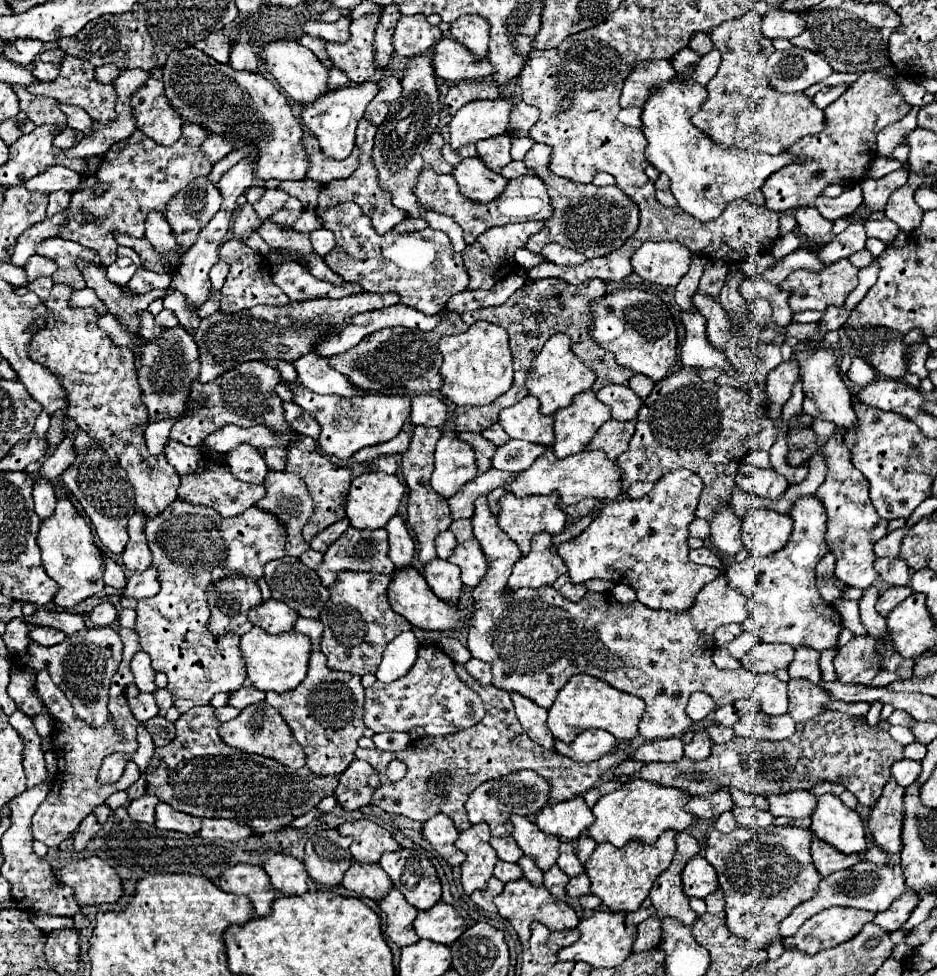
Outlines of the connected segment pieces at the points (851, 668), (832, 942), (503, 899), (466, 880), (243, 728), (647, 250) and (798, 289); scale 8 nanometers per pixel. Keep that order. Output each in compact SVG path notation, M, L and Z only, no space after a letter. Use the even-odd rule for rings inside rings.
M855 636L845 646L839 646L833 658L837 680L843 684L869 684L883 670L881 660L879 640L875 636Z
M825 908L823 912L811 916L795 936L785 938L783 944L795 946L807 954L837 946L851 940L867 922L875 918L875 912L857 908Z
M525 878L515 880L515 882L507 882L503 892L493 902L497 906L499 916L513 924L513 928L519 934L521 942L525 942L529 938L529 932L531 932L529 924L531 922L541 922L549 930L571 930L571 928L575 928L579 924L579 918L577 918L575 910L567 902L551 896L551 892L545 886L529 884Z
M485 822L475 824L463 830L455 842L455 846L465 852L465 862L461 864L461 884L465 894L473 894L475 890L485 890L489 878L493 876L493 866L497 862L497 854L489 844L489 826Z
M259 702L259 704L251 704L247 708L243 708L241 714L235 720L229 720L229 722L225 722L219 728L219 736L229 746L239 748L243 752L261 754L261 756L267 756L267 758L275 758L281 764L289 766L289 768L303 768L305 766L303 748L295 742L289 726L281 718L281 714L275 708L271 708L267 702Z
M645 242L633 254L631 264L641 278L673 288L689 270L691 252L677 242Z
M839 260L819 272L795 270L779 284L779 288L783 288L785 292L791 292L789 308L793 314L803 312L803 310L823 312L827 306L841 306L845 302L845 298L857 288L857 272L859 272L859 268L853 266L849 260Z

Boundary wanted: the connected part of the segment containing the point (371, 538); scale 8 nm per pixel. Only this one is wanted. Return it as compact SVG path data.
M349 526L343 536L339 536L339 540L335 540L335 544L331 544L331 548L325 552L323 564L317 568L317 574L323 582L323 586L331 586L335 584L335 578L339 576L339 572L345 570L357 570L357 572L379 572L379 574L393 574L395 566L389 560L387 554L387 530L385 528L377 528L377 530L357 530L353 526Z

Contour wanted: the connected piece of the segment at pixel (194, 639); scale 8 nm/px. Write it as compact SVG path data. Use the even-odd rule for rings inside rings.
M177 498L159 516L145 516L145 536L153 554L151 566L157 568L161 590L153 598L137 602L135 632L139 634L143 650L153 660L153 670L167 674L167 690L173 696L173 706L183 714L195 706L209 704L217 692L237 692L245 682L245 664L239 652L239 636L231 632L227 636L215 636L207 632L207 620L211 616L211 610L207 608L207 588L229 574L239 574L257 582L263 576L263 566L269 560L285 556L283 548L287 540L287 528L283 528L275 516L263 512L259 506L251 506L239 516L223 518L211 506L191 504Z

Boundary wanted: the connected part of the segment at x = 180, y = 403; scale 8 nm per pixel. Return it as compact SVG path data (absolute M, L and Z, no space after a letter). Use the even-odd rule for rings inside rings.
M105 314L99 318L99 328L109 334L113 344L125 346L135 354L139 386L143 390L143 402L149 410L149 422L145 428L145 442L147 442L149 452L157 456L163 452L163 446L169 440L169 432L171 432L173 424L183 414L191 384L199 376L201 364L199 364L197 344L193 340L193 336L180 326L165 328L161 332L161 336L157 336L155 340L143 340L143 344L139 344L139 340L135 340L135 334L127 332L127 328L123 328L119 322L115 322L111 318L111 314ZM157 416L165 416L165 418L157 418Z

